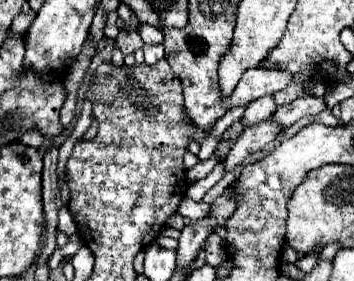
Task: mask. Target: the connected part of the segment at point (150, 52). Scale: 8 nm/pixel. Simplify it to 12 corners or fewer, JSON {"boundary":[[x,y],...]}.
{"boundary":[[162,44],[144,46],[146,64],[154,64],[164,58]]}

